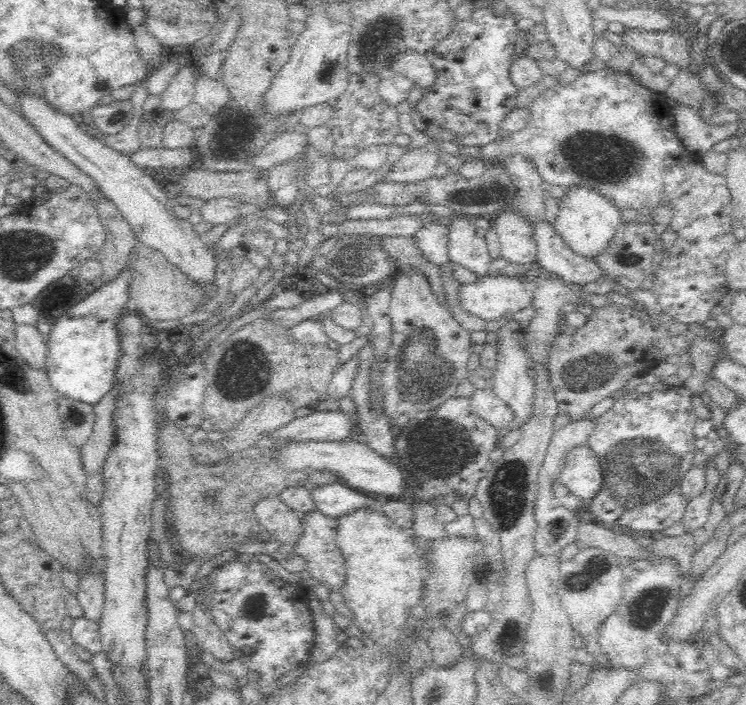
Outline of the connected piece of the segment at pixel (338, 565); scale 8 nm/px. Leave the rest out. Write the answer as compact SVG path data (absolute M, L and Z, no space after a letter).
M316 509L302 518L303 533L294 552L306 561L305 575L328 588L328 592L342 592L346 580L346 565L338 545L336 545L336 519L323 515Z

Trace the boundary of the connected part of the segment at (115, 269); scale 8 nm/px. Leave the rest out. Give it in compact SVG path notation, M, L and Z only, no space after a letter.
M109 200L95 202L98 213L102 216L102 224L106 231L106 244L98 256L102 267L99 284L115 281L129 262L129 254L134 248L137 238L130 225L122 217L118 208Z

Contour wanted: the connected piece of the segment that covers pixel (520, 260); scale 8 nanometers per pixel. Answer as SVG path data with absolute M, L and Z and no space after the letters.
M502 212L492 220L500 241L500 256L514 265L537 262L538 243L532 226L524 218L512 212Z

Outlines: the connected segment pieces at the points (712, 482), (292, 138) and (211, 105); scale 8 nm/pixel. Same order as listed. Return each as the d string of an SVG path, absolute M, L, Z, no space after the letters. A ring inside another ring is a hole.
M710 458L708 462L710 468L707 471L704 490L695 499L689 499L689 505L686 507L686 512L680 522L684 526L686 535L691 535L692 532L702 528L708 520L710 505L715 498L715 490L720 482L721 476L716 471L714 462Z
M294 130L284 132L262 148L252 159L252 167L262 169L283 164L300 154L306 144L308 144L306 134L298 134Z
M198 72L194 80L194 102L196 104L200 104L210 114L216 114L228 100L230 100L230 95L220 79Z

